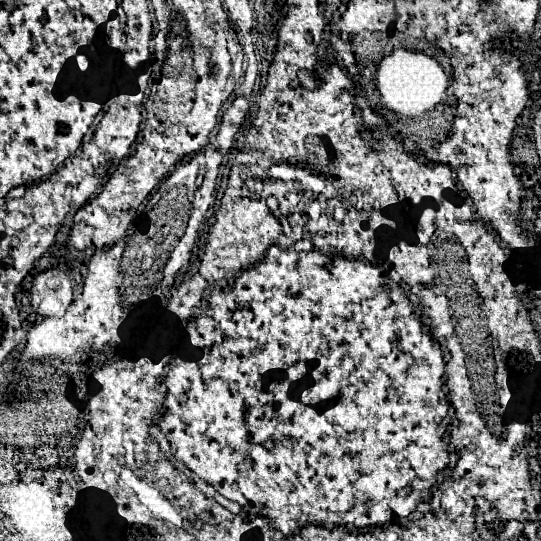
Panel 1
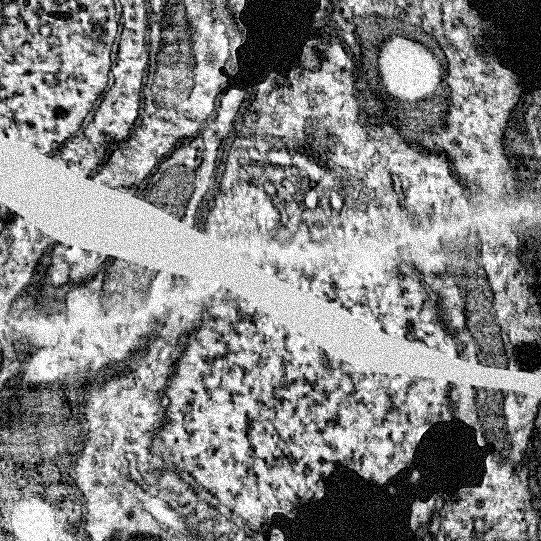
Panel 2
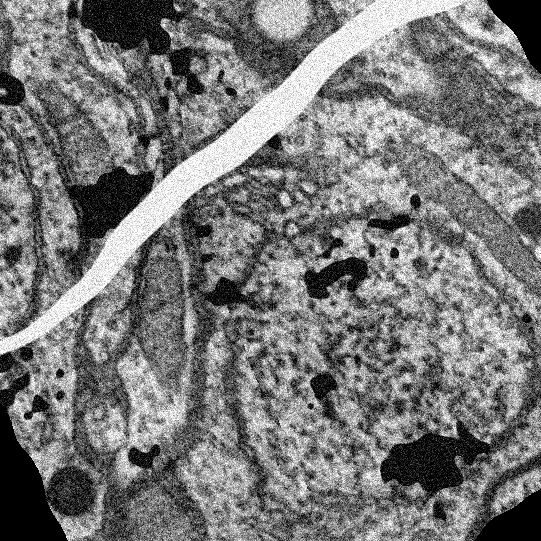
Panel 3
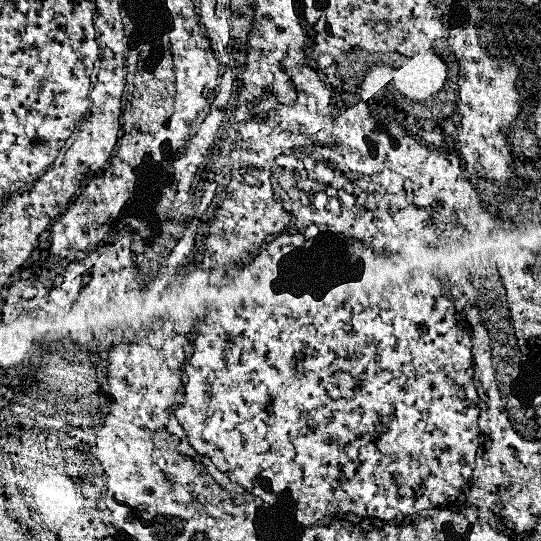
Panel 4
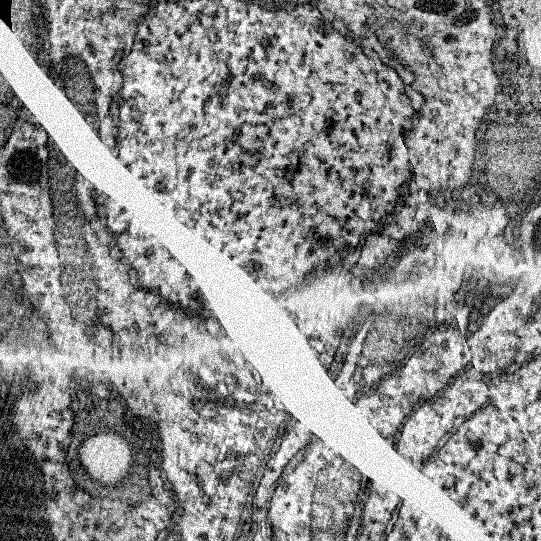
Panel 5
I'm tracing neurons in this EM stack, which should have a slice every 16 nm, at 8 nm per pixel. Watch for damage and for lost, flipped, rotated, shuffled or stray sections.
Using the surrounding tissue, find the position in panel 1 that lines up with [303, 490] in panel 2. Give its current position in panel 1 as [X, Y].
[304, 469]

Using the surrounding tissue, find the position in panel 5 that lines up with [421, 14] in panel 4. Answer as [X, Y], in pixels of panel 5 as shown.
[62, 530]

